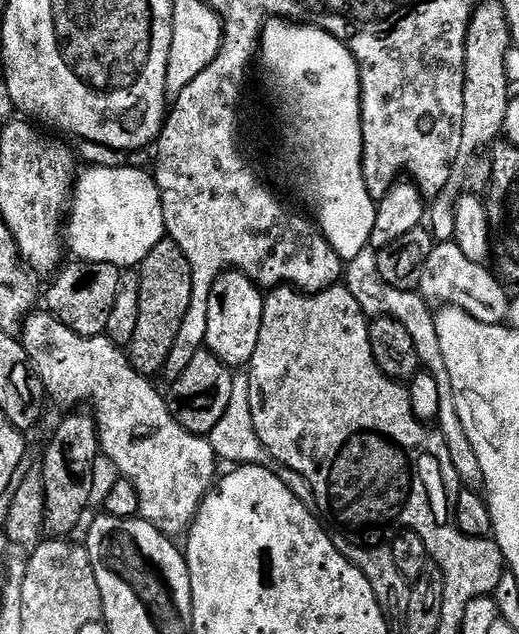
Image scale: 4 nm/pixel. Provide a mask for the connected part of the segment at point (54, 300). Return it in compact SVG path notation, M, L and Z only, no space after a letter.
M72 263L54 275L55 280L47 292L46 309L81 337L102 336L105 334L115 296L122 289L122 271L114 264Z

